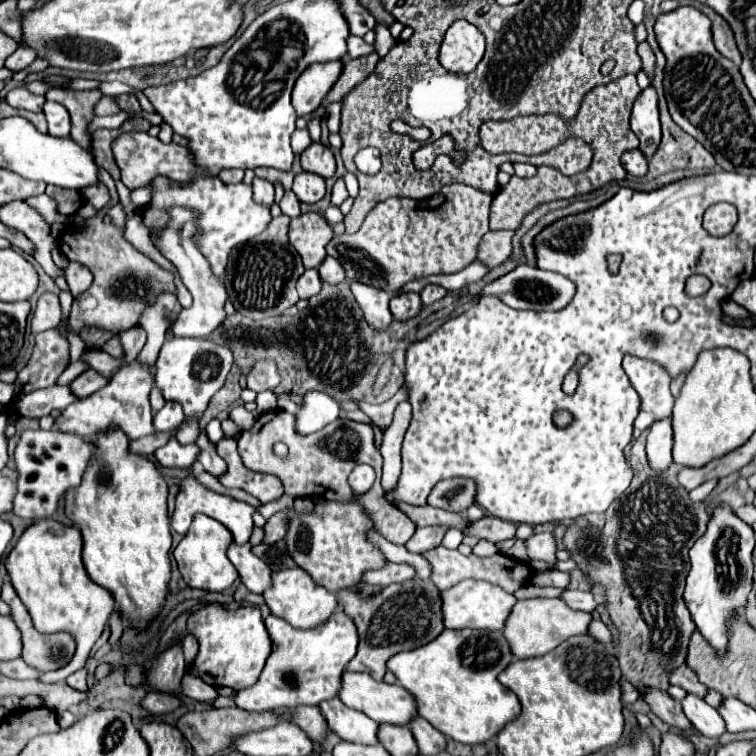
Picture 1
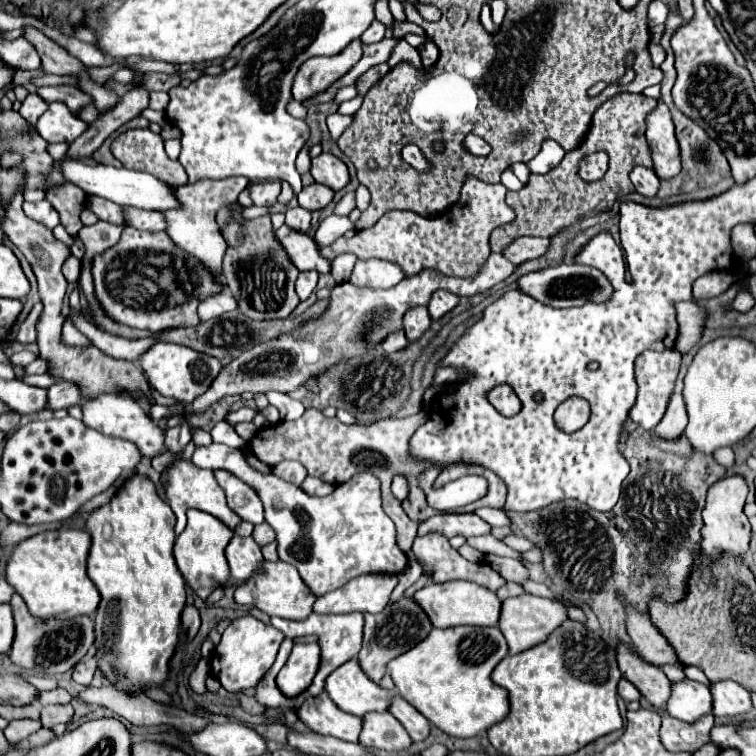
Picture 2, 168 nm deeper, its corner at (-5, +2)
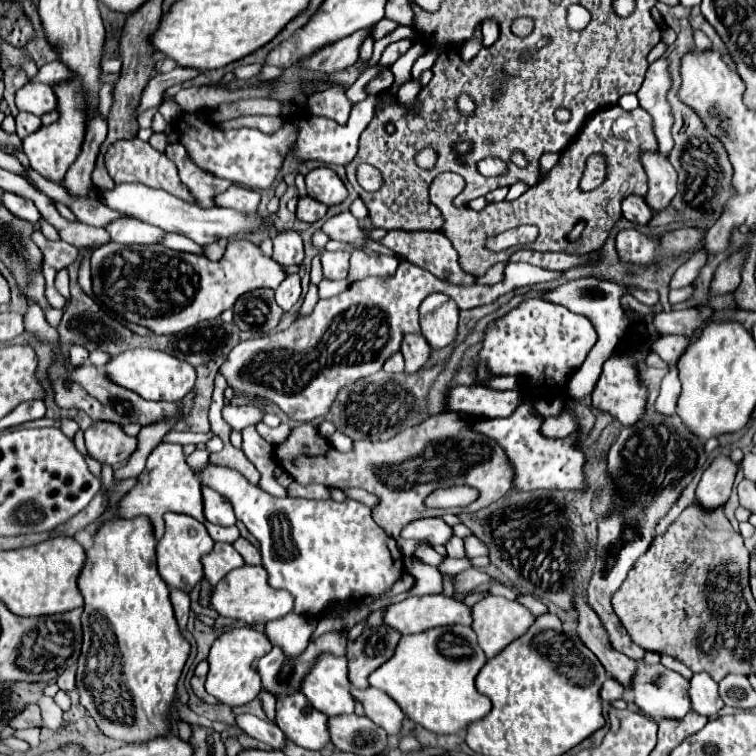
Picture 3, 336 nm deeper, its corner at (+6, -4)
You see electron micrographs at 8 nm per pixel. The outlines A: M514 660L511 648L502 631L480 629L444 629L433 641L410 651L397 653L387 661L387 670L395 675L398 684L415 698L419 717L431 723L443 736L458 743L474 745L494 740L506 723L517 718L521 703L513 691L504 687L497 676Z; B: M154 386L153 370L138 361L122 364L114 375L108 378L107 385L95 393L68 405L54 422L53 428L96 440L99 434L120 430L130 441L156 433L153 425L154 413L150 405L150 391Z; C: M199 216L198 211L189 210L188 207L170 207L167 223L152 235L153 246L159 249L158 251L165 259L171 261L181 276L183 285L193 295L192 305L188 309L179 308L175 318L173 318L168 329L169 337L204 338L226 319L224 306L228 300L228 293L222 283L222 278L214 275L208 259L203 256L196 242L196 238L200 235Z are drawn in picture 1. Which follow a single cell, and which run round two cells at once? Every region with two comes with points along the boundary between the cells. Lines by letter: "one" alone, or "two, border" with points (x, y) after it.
A: one
B: one
C: one

